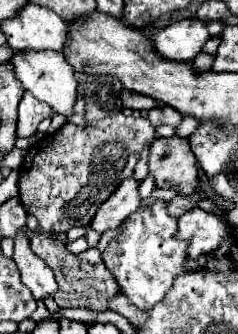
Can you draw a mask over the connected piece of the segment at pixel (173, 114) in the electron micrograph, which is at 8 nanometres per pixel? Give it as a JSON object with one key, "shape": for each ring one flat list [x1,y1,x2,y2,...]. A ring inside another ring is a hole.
{"shape":[[156,106,148,112,146,116,150,120,152,126,160,126,160,124,168,124,168,126,178,126,180,124,180,112,172,110,170,106]]}

